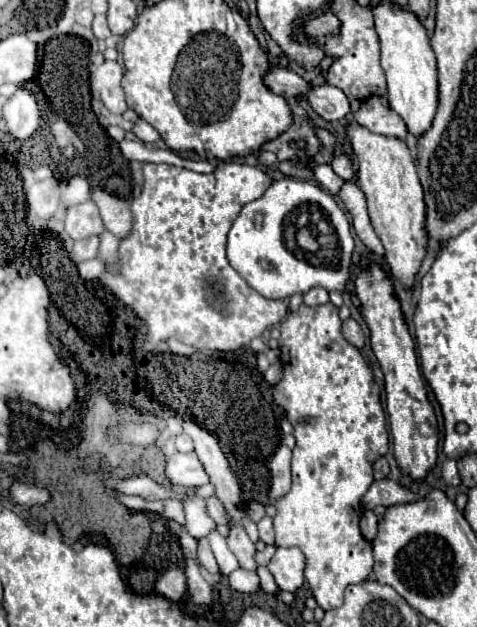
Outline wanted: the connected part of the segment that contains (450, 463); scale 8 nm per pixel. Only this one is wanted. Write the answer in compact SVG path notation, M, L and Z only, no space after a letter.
M445 459L445 461L443 461L443 477L445 477L445 481L447 481L449 485L453 485L453 487L457 487L457 485L461 483L459 473L457 473L457 465L455 465L453 459Z

